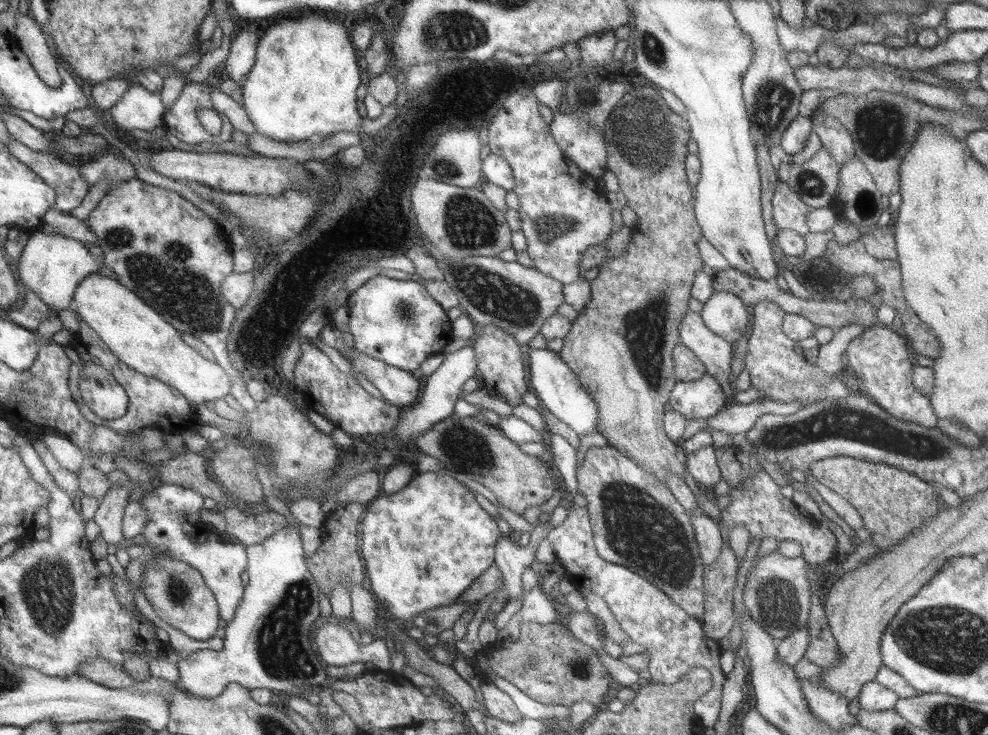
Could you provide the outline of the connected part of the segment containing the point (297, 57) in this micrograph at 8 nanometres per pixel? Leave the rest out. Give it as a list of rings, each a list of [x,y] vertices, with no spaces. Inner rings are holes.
[[[312,11],[298,18],[272,18],[270,22],[270,27],[258,39],[254,67],[242,83],[245,111],[259,133],[285,143],[325,139],[342,131],[360,134],[356,86],[360,86],[362,76],[356,48],[350,42],[346,26],[340,22],[340,15]]]

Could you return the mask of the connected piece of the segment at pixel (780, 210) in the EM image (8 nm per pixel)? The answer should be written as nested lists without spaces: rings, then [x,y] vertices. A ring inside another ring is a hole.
[[[780,181],[776,185],[771,203],[774,210],[774,222],[778,229],[794,230],[802,237],[809,233],[806,215],[812,209],[788,184]]]

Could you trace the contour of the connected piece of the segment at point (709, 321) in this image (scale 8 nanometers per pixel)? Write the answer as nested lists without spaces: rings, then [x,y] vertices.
[[[714,292],[699,312],[703,323],[720,338],[736,344],[750,318],[747,306],[731,292]]]

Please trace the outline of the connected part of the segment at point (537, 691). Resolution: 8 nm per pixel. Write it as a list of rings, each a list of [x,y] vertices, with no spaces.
[[[562,621],[548,624],[522,622],[520,630],[518,641],[504,646],[500,641],[484,649],[494,674],[544,705],[570,707],[578,702],[590,702],[593,707],[604,708],[603,698],[608,692],[610,677],[592,647],[574,637]]]

